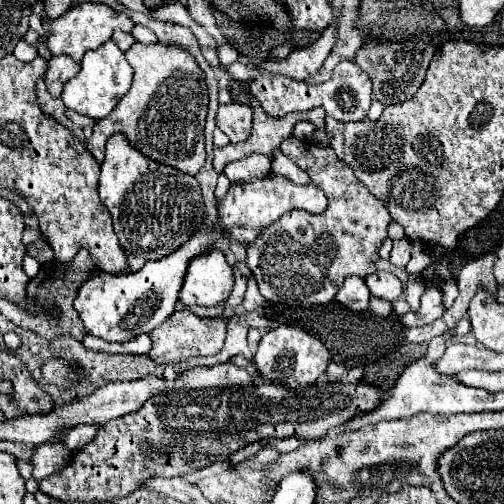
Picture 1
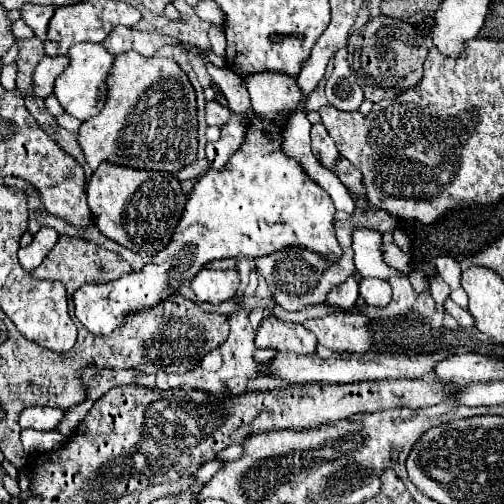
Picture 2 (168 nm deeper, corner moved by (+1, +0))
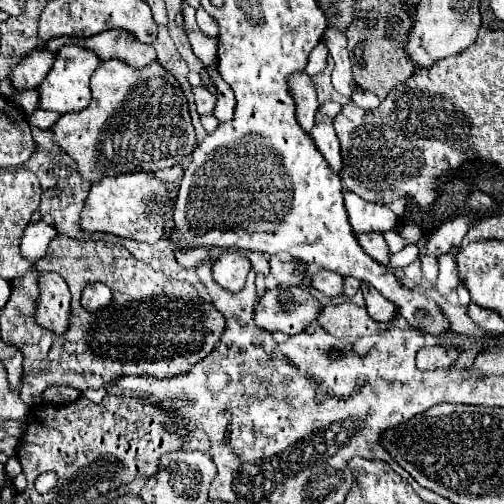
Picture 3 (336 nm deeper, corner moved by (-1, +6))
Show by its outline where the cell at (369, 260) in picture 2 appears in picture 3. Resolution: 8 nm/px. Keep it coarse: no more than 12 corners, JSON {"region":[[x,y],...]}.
{"region":[[345,190],[345,210],[355,236],[397,228],[389,206],[365,202]]}

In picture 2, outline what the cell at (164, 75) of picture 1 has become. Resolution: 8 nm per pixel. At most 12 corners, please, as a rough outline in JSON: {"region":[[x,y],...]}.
{"region":[[115,58],[77,142],[111,162],[195,162],[195,92],[173,58]]}

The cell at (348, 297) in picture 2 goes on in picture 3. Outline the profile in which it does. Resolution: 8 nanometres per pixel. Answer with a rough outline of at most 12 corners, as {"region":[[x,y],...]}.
{"region":[[327,270],[313,274],[313,288],[327,298],[343,296],[343,276]]}

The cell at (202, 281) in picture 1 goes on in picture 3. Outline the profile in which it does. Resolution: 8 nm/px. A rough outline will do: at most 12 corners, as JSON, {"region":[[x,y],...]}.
{"region":[[237,252],[221,254],[211,274],[221,288],[239,292],[251,264]]}

